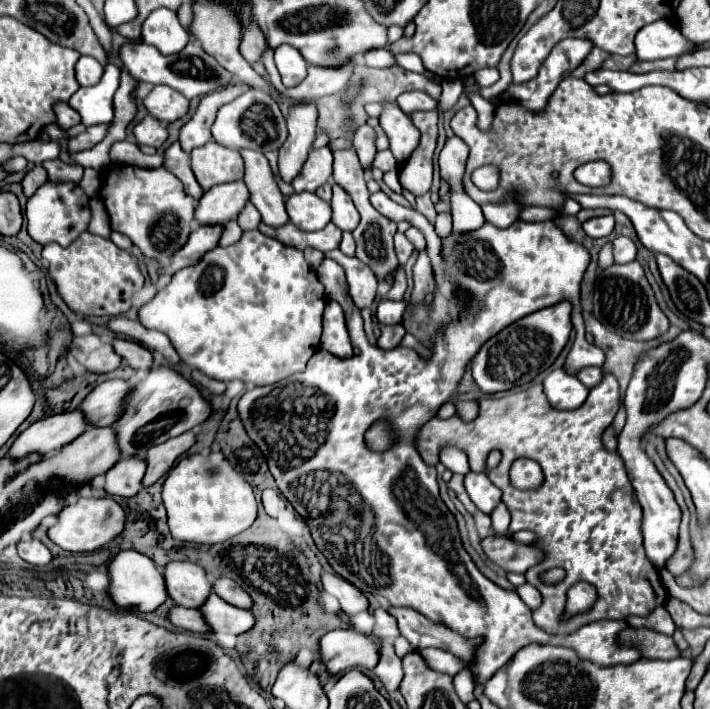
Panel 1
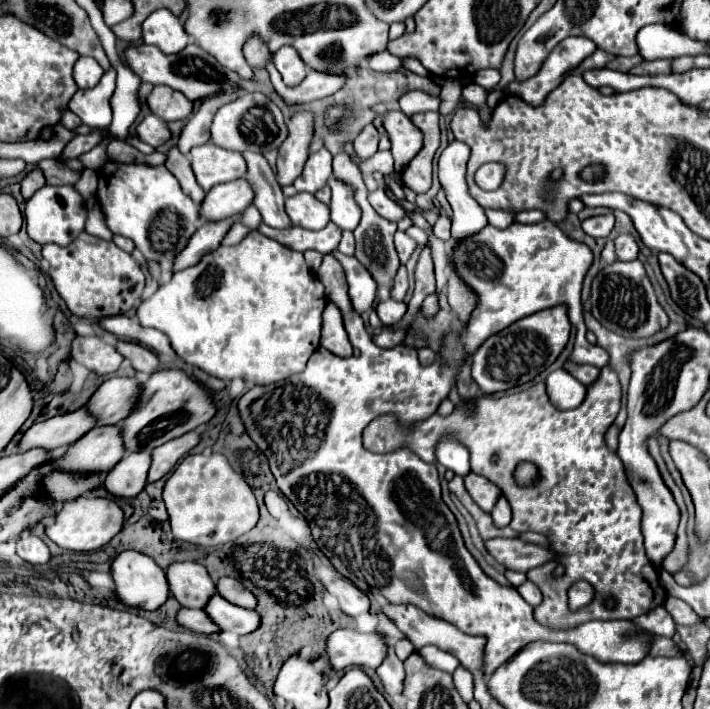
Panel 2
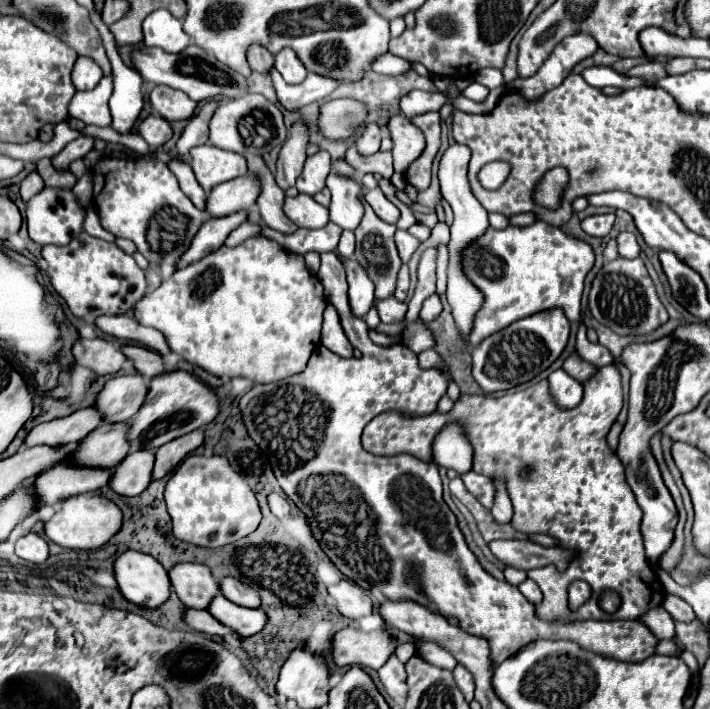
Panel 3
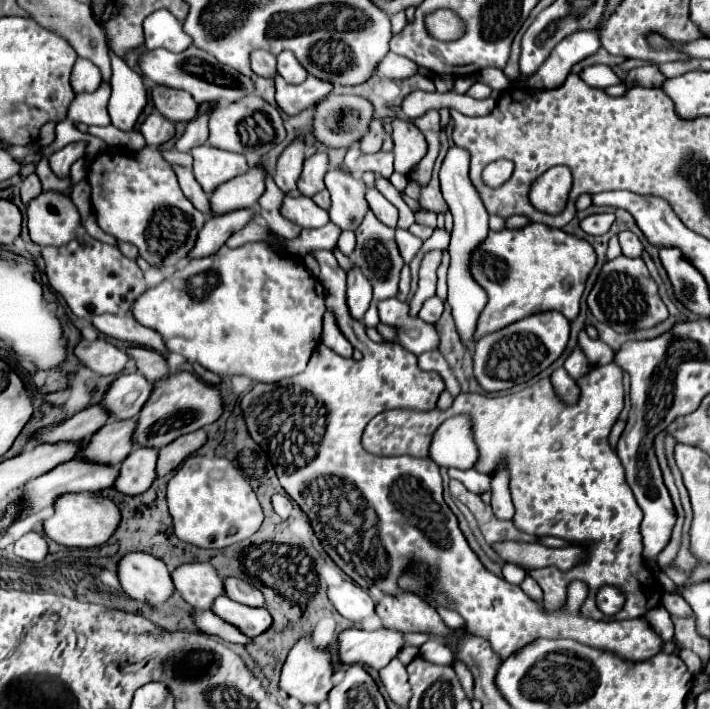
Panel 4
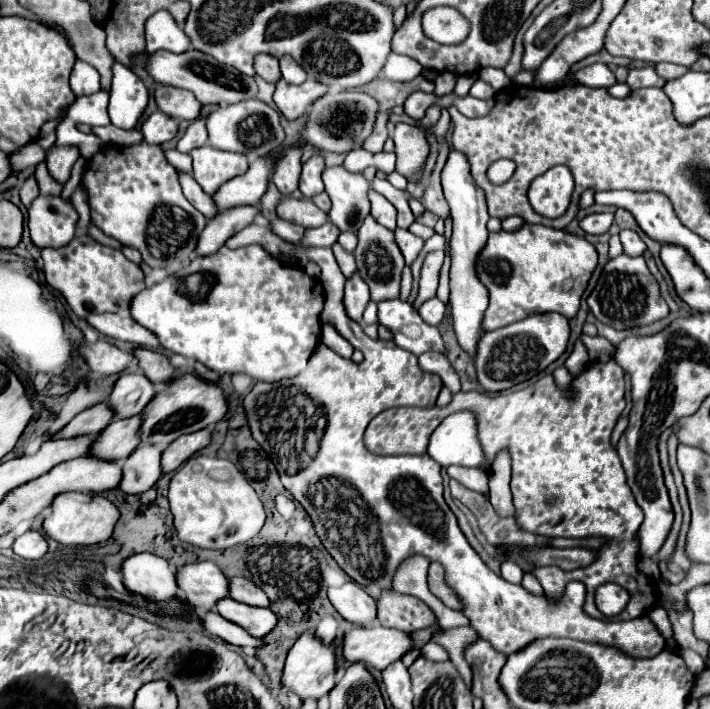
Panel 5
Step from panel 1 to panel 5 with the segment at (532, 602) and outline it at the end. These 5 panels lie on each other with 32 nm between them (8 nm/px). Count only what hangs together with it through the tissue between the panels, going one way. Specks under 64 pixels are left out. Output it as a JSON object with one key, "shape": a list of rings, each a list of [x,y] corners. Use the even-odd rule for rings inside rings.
{"shape":[[[526,572],[524,574],[524,580],[522,580],[522,586],[530,592],[530,594],[536,594],[536,596],[540,596],[540,594],[544,594],[542,592],[542,586],[540,586],[540,582],[530,574],[530,572]]]}

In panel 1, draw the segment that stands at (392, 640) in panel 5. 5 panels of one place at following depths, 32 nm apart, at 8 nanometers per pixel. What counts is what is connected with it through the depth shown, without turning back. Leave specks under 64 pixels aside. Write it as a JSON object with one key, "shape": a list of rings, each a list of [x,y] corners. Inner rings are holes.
{"shape":[[[350,628],[330,630],[324,634],[320,638],[318,652],[330,676],[350,668],[374,668],[378,662],[378,648],[370,636],[362,636]]]}

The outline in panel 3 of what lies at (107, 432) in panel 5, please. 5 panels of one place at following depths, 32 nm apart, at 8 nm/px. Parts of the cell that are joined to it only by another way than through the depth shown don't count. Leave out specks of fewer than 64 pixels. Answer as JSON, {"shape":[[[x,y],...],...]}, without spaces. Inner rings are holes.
{"shape":[[[100,424],[96,432],[90,432],[82,442],[76,444],[76,464],[96,464],[96,468],[114,468],[126,454],[128,426],[120,424]]]}

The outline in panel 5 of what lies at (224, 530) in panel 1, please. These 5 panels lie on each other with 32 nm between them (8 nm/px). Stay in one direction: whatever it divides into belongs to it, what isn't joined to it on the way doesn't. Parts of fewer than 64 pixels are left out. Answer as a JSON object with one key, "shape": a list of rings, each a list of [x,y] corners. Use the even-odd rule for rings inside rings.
{"shape":[[[208,456],[188,458],[170,480],[168,500],[178,538],[198,548],[210,546],[230,548],[242,544],[256,536],[266,520],[266,512],[254,488],[230,460],[222,458]]]}

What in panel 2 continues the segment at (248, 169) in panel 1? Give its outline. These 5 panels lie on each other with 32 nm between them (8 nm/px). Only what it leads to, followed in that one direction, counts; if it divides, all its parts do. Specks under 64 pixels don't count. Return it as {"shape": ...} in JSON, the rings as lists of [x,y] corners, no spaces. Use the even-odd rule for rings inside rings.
{"shape":[[[242,152],[248,172],[246,180],[254,190],[254,206],[262,214],[262,222],[272,228],[288,228],[292,226],[288,214],[284,212],[284,194],[280,184],[276,184],[276,176],[268,166],[266,158],[260,152]]]}

